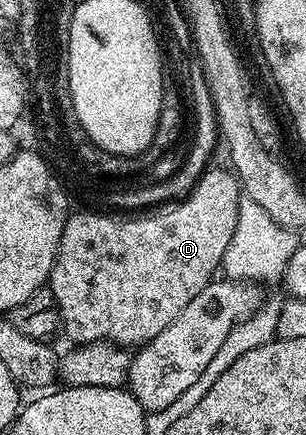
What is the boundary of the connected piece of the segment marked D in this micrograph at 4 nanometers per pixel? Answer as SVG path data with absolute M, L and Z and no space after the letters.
M207 167L190 193L182 200L168 201L166 204L161 204L150 211L140 212L132 220L116 221L104 216L77 217L74 213L71 213L63 228L57 259L53 263L53 271L49 282L51 294L55 304L59 307L62 332L64 334L67 332L72 337L72 342L80 345L90 345L92 341L109 341L113 345L124 347L132 347L131 345L142 347L157 335L161 335L161 331L165 331L165 327L169 327L169 323L173 323L173 319L177 319L177 315L181 315L181 311L185 311L185 307L189 307L190 301L197 299L197 295L201 295L201 291L205 291L207 284L220 272L225 247L229 247L229 239L233 239L233 231L237 227L240 196L239 178L235 176L230 168L213 169L213 167Z

